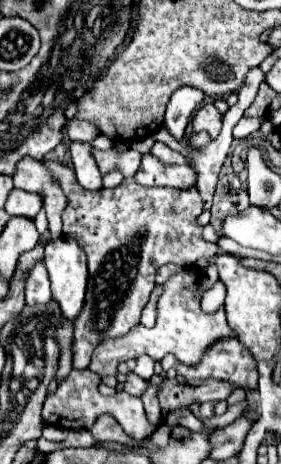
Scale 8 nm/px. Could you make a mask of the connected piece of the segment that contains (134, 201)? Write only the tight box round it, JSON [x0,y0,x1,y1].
[45,162,219,368]

